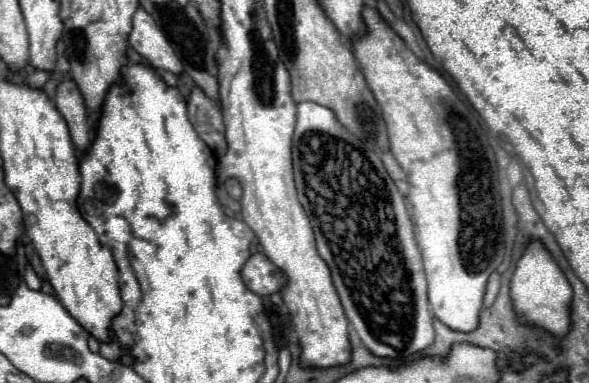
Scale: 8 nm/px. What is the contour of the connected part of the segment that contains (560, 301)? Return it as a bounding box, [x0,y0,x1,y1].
[511,241,573,337]

